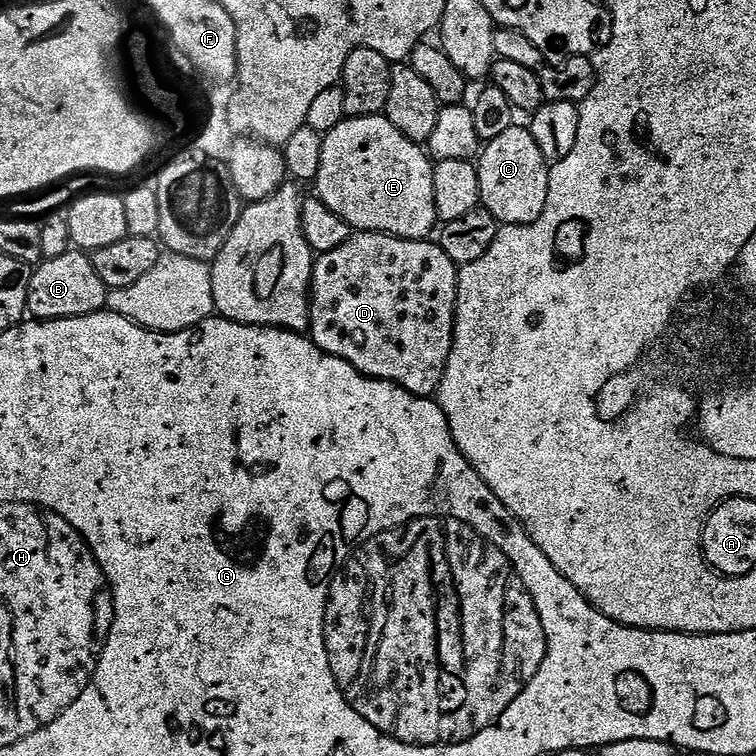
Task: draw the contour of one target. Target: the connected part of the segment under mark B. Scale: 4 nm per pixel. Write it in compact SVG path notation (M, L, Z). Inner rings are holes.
M69 250L58 258L44 260L31 273L27 315L37 320L61 320L102 312L108 303L109 291L102 278L98 278L98 270L94 270L91 255L80 250Z

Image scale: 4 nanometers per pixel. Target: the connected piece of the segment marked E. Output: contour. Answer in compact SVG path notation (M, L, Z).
M383 114L346 118L337 128L326 133L322 166L318 166L314 187L315 195L322 203L334 210L334 214L347 222L352 230L381 232L403 240L426 240L433 235L438 224L434 206L433 161L421 145L406 139Z

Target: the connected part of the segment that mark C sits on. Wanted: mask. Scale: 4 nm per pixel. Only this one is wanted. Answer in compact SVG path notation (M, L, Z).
M514 126L510 130L506 130L506 134L498 134L498 138L487 141L479 153L480 203L501 225L533 224L546 206L549 171L549 161L545 160L542 150L538 150L538 142L534 142L531 131L527 127Z

